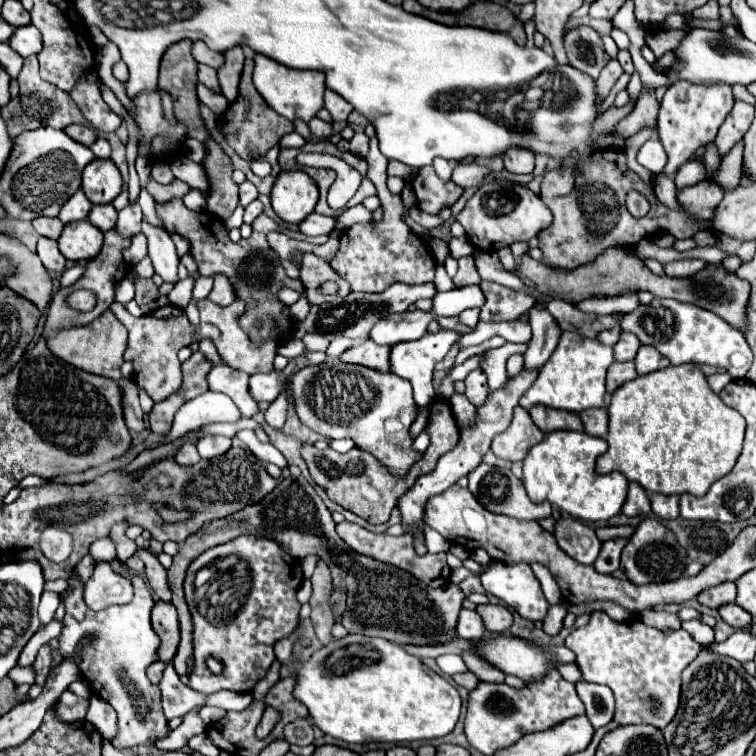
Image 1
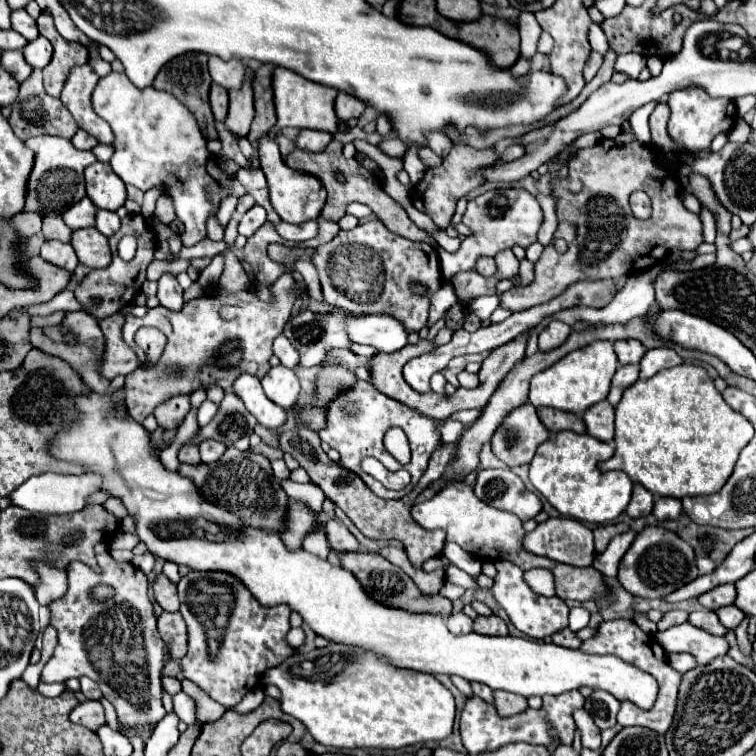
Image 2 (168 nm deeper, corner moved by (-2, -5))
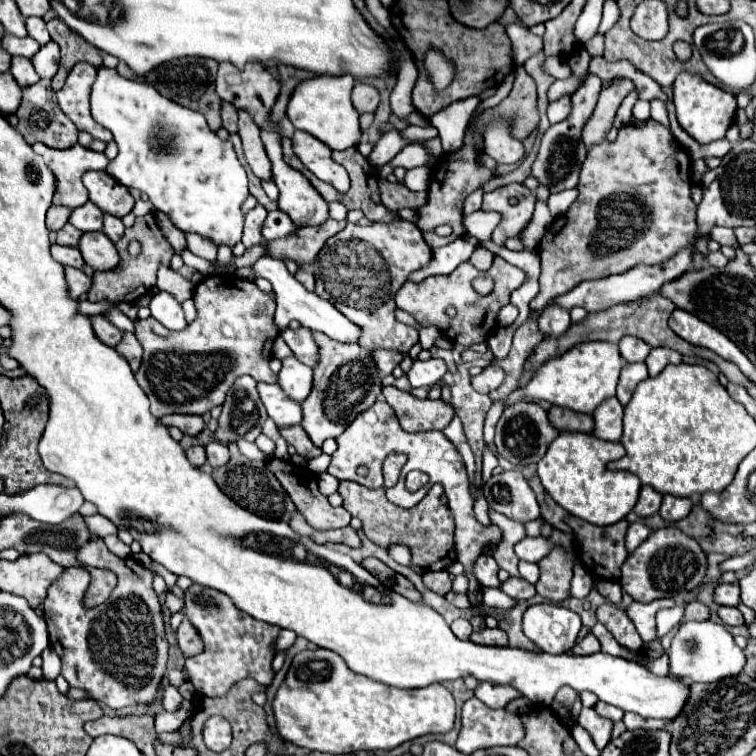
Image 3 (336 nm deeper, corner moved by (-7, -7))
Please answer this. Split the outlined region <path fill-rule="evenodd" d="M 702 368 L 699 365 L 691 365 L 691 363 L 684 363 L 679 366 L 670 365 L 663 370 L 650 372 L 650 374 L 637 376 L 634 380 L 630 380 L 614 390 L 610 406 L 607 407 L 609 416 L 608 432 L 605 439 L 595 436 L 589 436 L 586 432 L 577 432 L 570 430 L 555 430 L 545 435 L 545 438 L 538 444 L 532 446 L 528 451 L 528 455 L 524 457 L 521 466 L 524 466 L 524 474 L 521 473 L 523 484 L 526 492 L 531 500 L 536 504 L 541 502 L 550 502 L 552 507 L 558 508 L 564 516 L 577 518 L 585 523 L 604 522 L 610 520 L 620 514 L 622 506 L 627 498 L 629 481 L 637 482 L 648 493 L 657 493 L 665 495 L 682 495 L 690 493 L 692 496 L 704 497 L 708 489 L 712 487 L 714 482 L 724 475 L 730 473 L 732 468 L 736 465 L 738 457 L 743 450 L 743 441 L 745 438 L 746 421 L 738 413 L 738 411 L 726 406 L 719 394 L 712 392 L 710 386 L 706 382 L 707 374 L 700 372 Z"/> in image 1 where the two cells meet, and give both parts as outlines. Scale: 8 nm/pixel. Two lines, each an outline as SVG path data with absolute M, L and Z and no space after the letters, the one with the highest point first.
M684 363L679 366L670 365L663 370L657 370L656 372L650 372L650 374L637 376L634 380L630 380L614 390L610 406L607 407L609 416L609 425L607 436L605 437L608 444L608 450L605 454L601 454L597 459L595 465L595 472L599 475L608 474L613 471L618 471L624 475L629 481L637 482L648 493L657 493L665 495L682 495L684 493L690 493L692 496L704 497L708 492L708 489L712 487L714 482L719 478L723 478L724 475L730 473L732 468L736 465L738 457L743 450L743 441L745 438L746 421L738 413L738 411L726 406L719 394L712 392L710 386L706 382L707 374L700 372L702 368L699 365L691 365L691 363Z
M555 430L532 446L521 466L523 484L536 504L550 502L564 516L577 518L585 523L604 522L620 514L627 498L629 480L618 471L599 475L595 472L597 459L608 450L606 439L589 436L586 432Z

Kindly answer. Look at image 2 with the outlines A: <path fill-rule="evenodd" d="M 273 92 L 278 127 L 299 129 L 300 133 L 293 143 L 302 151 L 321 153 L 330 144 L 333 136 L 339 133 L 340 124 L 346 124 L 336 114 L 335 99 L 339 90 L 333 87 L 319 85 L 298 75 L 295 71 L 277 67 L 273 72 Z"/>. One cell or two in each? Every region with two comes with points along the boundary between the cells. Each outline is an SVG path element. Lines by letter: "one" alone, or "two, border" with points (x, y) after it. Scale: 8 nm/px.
A: two, border (300, 130), (304, 128), (317, 129), (333, 135)

